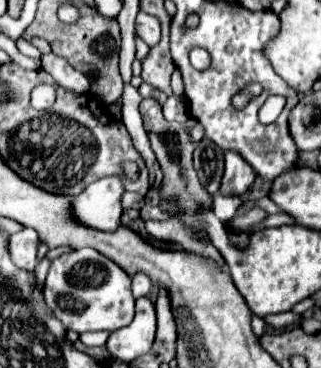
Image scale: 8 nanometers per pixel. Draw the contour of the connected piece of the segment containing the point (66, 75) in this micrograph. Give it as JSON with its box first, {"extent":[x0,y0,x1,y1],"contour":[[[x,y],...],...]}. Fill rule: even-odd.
{"extent":[42,53,90,95],"contour":[[[48,53],[48,55],[42,55],[42,69],[48,71],[56,83],[72,93],[78,93],[78,95],[86,95],[90,91],[90,83],[88,83],[88,77],[80,71],[76,71],[72,65],[68,65],[62,57],[54,55],[54,53]]]}

